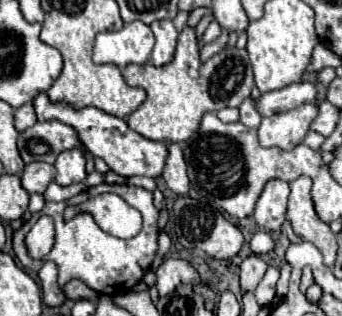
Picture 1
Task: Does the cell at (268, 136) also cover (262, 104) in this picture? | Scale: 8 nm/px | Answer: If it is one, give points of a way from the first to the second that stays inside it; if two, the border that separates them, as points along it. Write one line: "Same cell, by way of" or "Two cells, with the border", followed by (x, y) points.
Two cells, with the border (262, 116), (276, 115), (283, 113), (283, 111), (295, 109), (295, 107), (305, 103), (317, 102)

